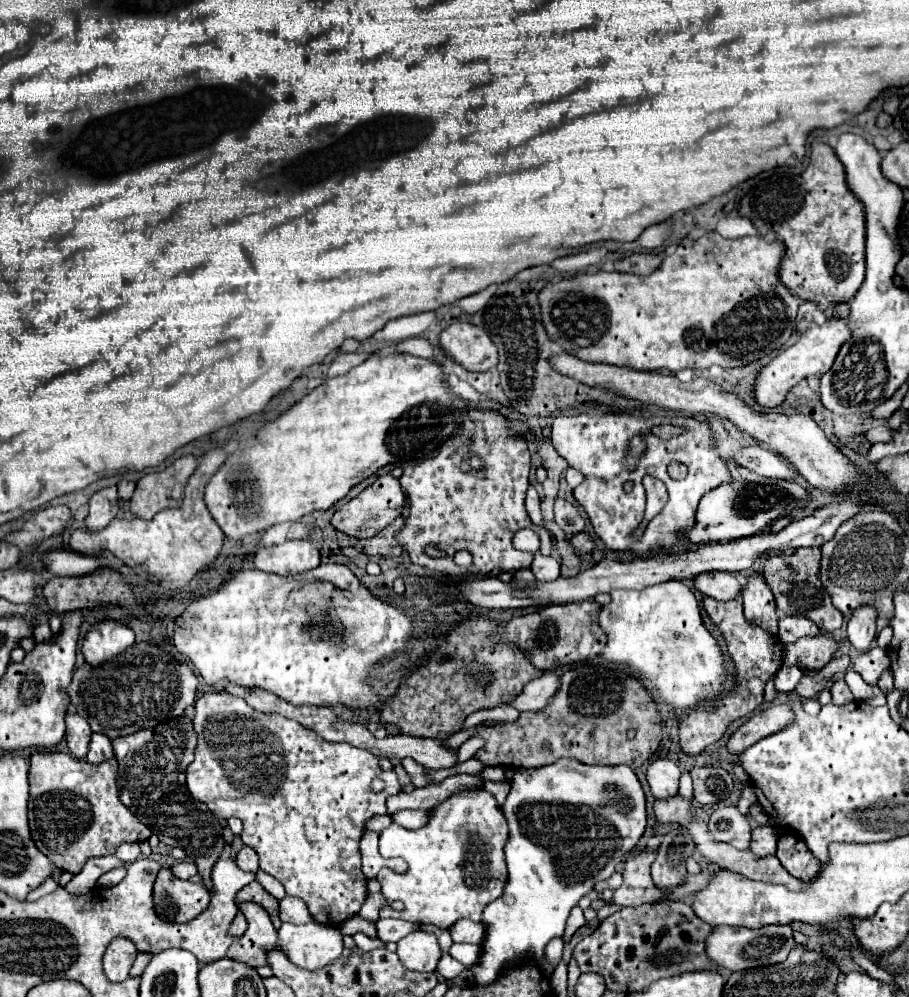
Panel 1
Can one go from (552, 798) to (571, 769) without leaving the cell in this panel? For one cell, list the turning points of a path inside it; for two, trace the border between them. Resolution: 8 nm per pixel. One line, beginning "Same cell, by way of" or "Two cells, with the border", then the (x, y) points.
Same cell, by way of (565, 784)

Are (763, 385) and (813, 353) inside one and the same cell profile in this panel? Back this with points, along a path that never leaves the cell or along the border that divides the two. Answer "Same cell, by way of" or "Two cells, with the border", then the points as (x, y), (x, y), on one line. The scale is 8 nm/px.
Same cell, by way of (781, 376)

